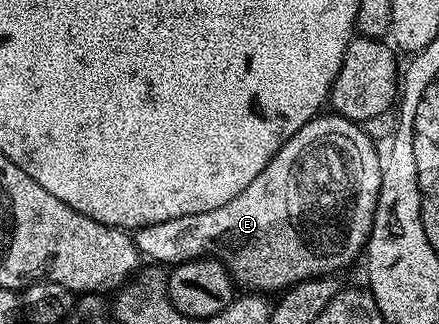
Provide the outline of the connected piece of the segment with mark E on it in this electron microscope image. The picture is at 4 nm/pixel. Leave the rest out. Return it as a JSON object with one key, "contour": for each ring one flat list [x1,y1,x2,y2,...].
{"contour":[[320,115,305,123,305,127,301,127,301,131,297,131,297,135,289,138,277,155,273,155,265,171,261,171,241,195,233,195,225,207,201,215,165,219,165,223,153,223,134,230,140,258,147,260,148,257,151,260,148,262,159,267,174,267,200,259,222,261,236,286,243,288,244,285,244,290,258,291,263,295,289,289,311,277,338,274,338,269,353,264,358,257,360,260,375,222,384,162,362,124,338,115,330,116]]}

